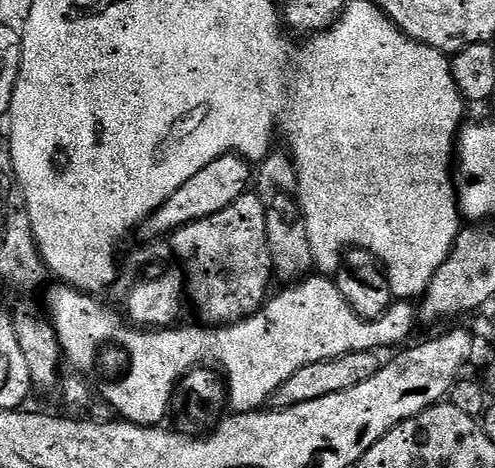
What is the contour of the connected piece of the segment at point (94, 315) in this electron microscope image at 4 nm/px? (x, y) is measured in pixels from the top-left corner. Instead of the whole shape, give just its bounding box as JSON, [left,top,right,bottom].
[46,274,418,428]

